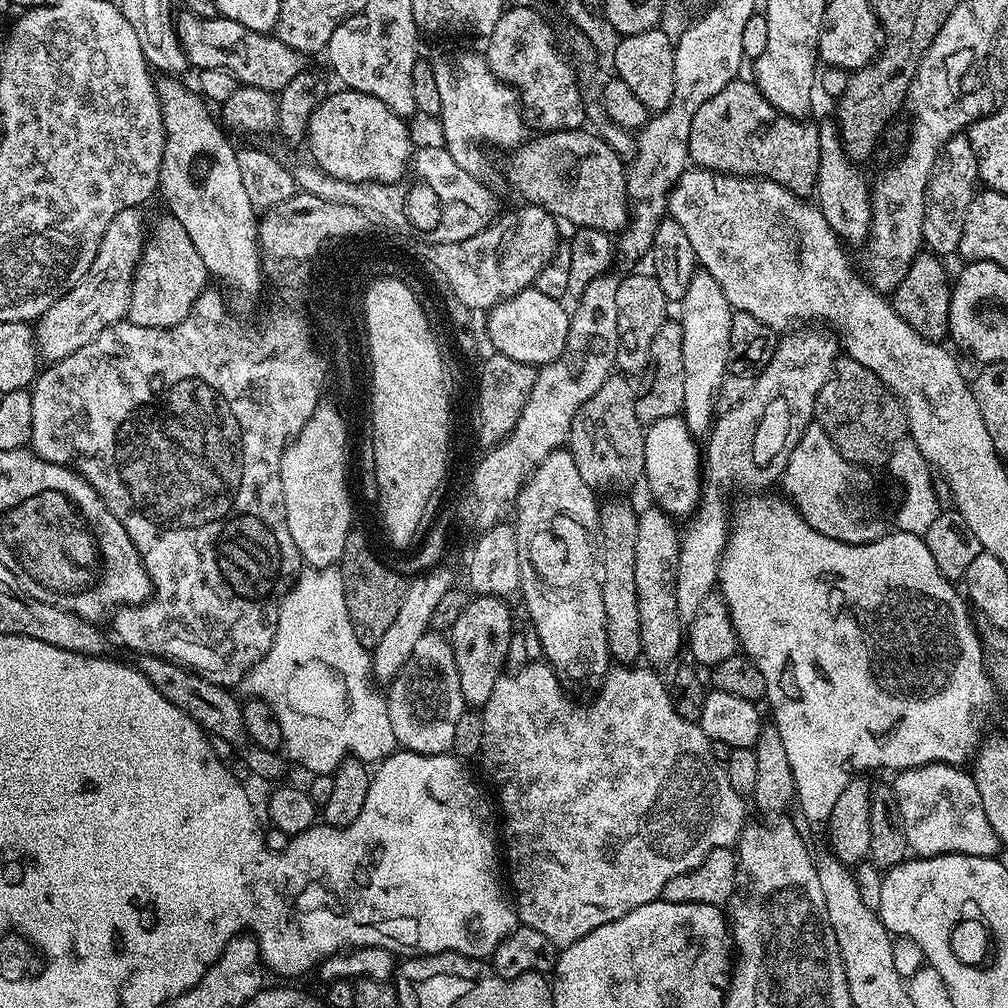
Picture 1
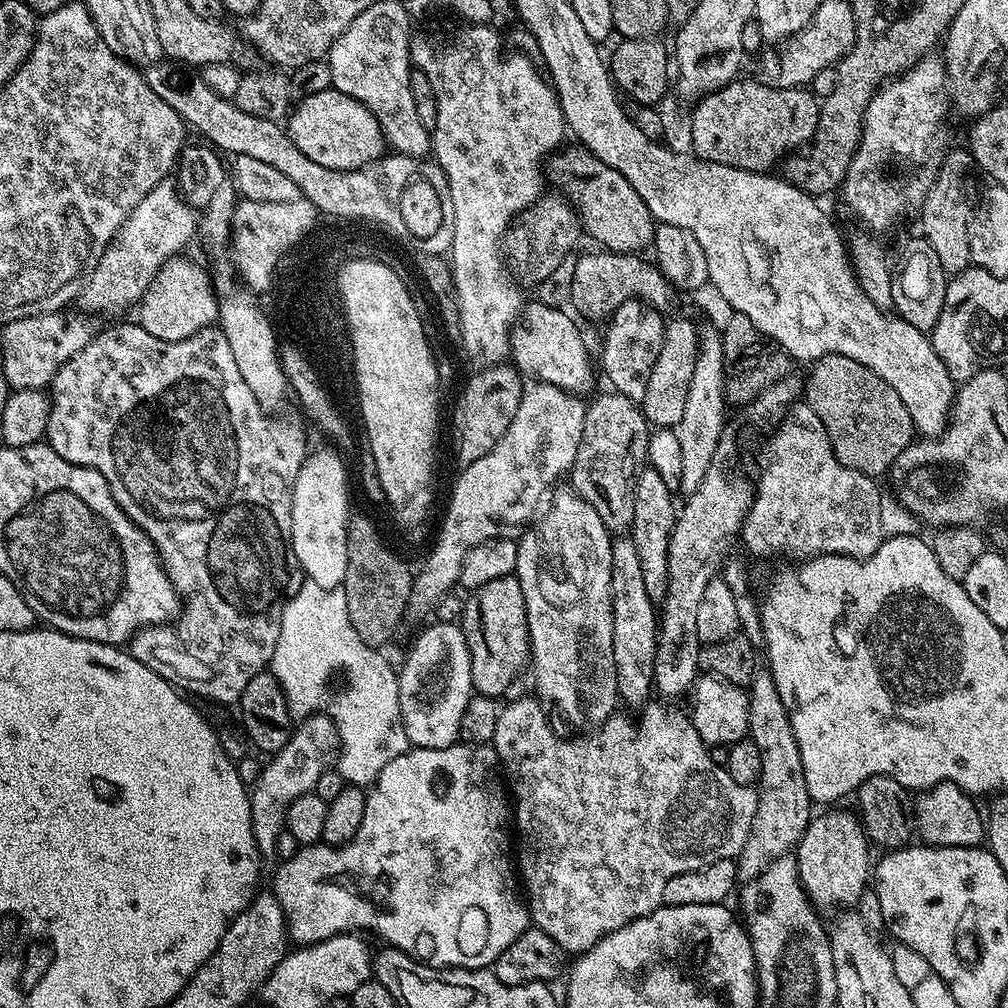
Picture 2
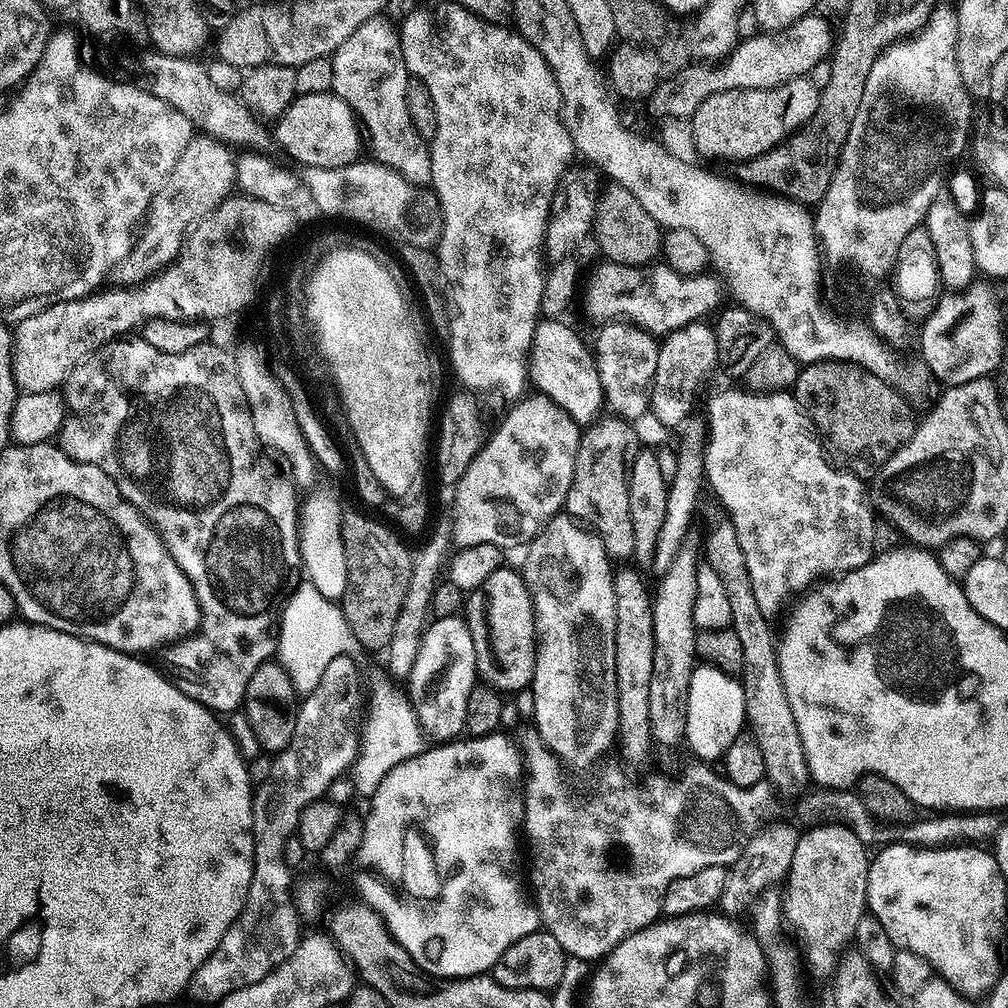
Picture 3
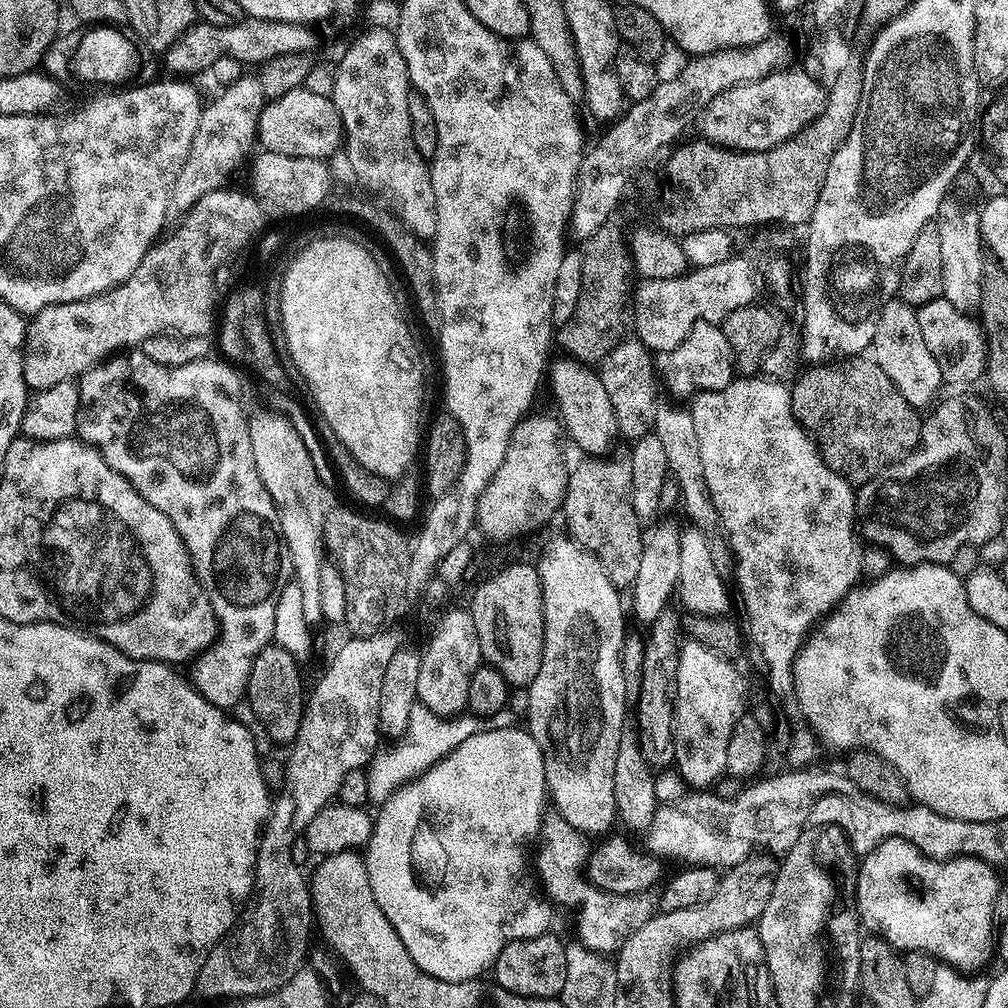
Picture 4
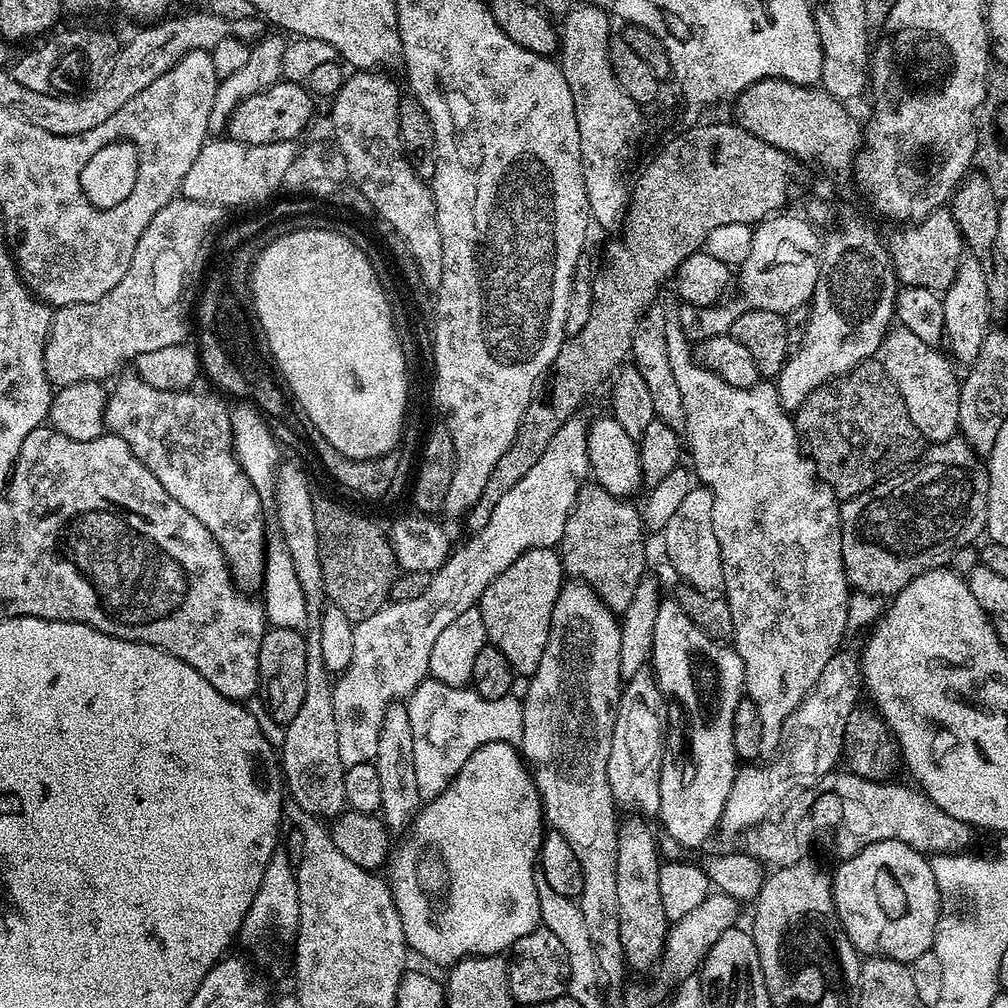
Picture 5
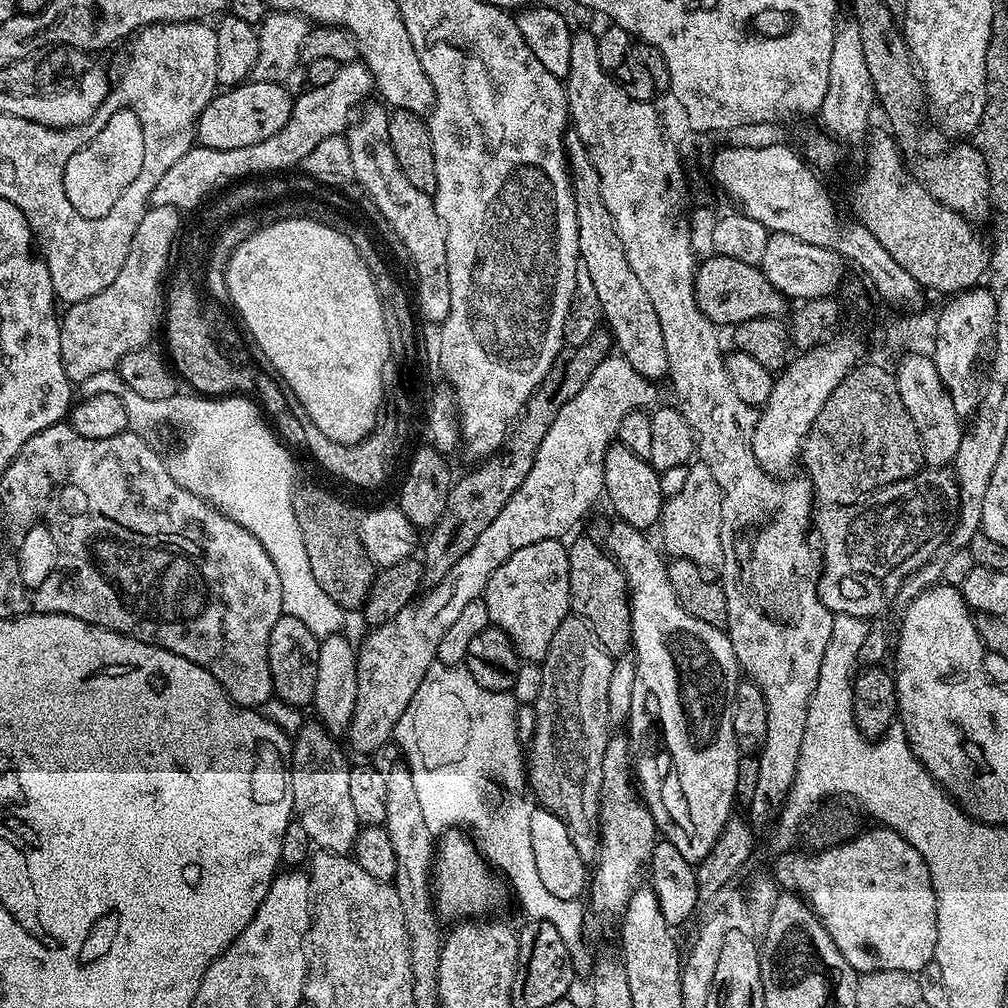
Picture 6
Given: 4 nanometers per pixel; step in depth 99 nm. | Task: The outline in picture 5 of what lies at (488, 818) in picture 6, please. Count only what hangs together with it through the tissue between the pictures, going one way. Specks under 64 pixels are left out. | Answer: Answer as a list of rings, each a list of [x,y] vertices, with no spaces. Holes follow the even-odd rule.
[[[426,678],[407,697],[408,721],[414,733],[414,774],[418,774],[418,790],[425,801],[433,800],[448,789],[458,770],[484,744],[506,742],[516,744],[522,730],[523,703],[509,694],[502,698],[482,698],[471,687],[451,688]]]

